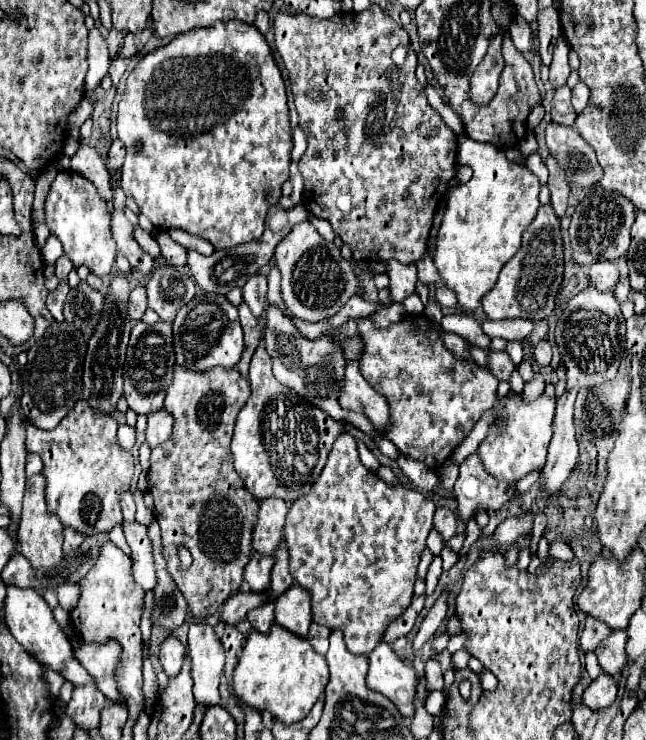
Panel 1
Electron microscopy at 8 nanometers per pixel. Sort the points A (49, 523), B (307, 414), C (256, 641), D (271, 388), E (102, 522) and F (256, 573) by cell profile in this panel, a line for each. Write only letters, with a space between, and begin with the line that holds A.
A
B D
C
E
F

